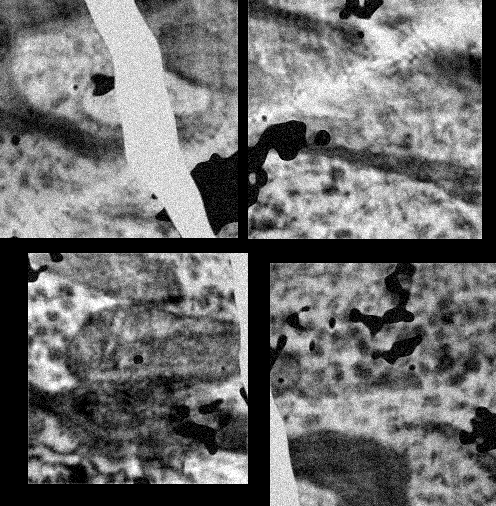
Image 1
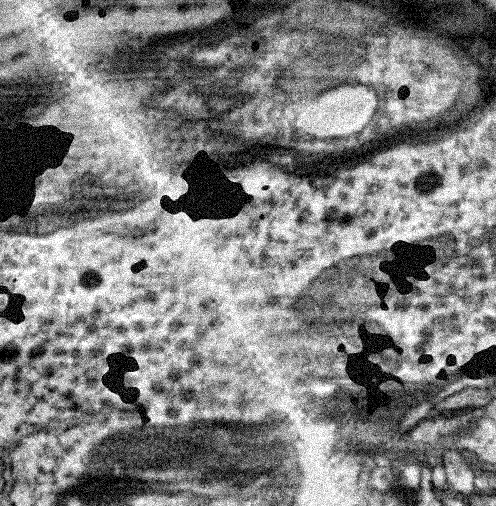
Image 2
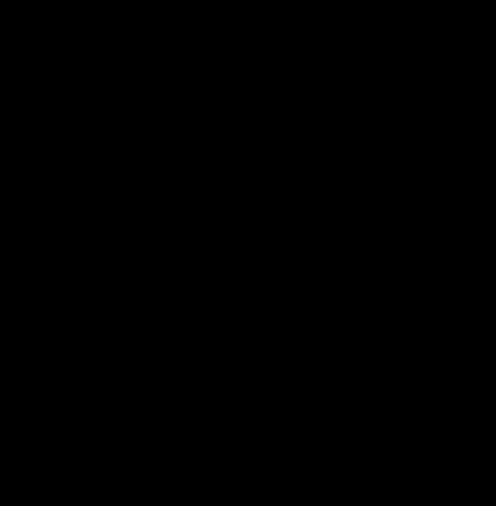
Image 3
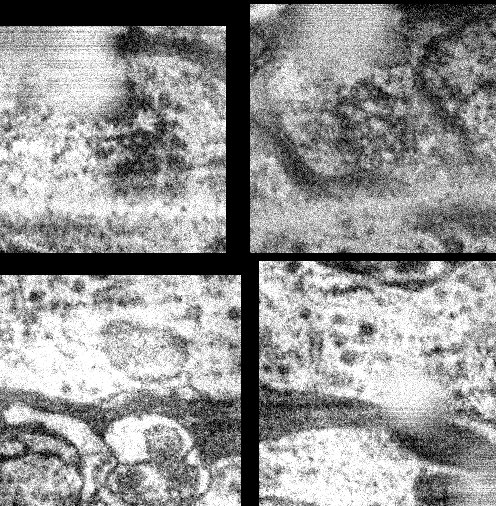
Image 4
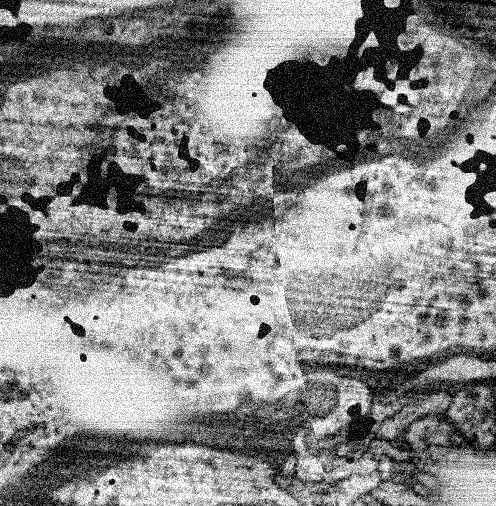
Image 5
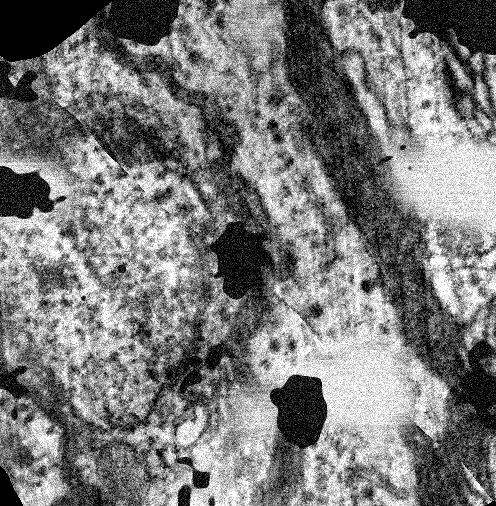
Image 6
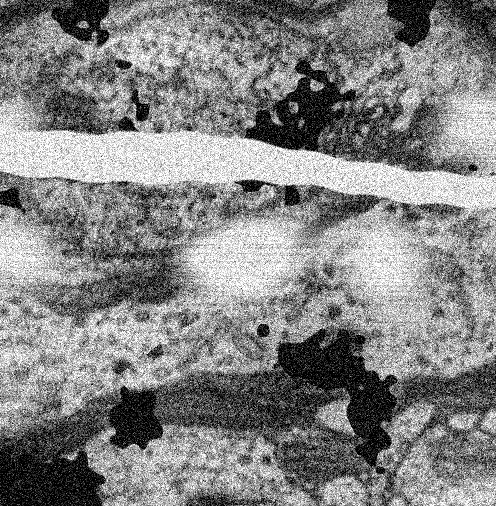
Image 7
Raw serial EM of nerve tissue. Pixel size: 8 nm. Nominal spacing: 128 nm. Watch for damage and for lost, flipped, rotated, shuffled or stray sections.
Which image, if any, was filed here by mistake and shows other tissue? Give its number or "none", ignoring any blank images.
none

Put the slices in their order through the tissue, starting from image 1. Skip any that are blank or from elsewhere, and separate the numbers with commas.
1, 2, 5, 4, 7, 6

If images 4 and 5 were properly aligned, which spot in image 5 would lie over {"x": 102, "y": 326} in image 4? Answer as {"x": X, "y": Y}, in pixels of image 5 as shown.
{"x": 376, "y": 278}

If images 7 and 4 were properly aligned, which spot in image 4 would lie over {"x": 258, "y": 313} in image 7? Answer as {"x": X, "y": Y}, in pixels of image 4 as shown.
{"x": 231, "y": 332}

